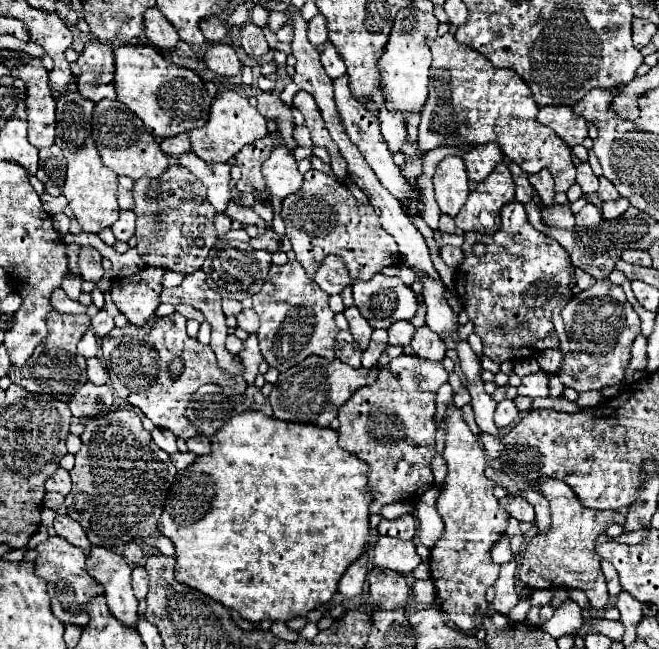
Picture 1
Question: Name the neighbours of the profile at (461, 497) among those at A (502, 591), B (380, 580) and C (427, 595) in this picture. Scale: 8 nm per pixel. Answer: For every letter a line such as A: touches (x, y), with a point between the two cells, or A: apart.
A: touches (496, 575)
B: apart
C: touches (435, 589)

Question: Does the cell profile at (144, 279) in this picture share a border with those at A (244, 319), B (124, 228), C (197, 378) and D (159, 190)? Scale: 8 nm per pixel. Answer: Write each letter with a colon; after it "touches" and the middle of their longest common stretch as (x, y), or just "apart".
A: apart
B: apart
C: touches (142, 324)
D: touches (156, 267)

